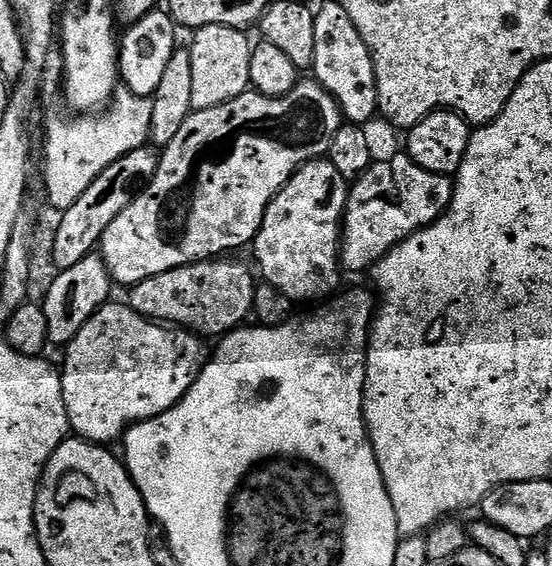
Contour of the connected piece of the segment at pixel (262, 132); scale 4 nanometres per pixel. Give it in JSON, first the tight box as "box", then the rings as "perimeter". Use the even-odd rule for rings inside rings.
{"box":[100,77,344,285],"perimeter":[[[310,77],[299,81],[287,95],[268,97],[251,89],[224,105],[216,105],[212,109],[191,111],[189,117],[184,121],[184,125],[180,125],[180,133],[176,133],[176,137],[172,137],[169,145],[161,148],[158,168],[152,182],[133,199],[128,205],[128,209],[124,209],[124,213],[120,213],[120,217],[116,217],[116,221],[112,221],[112,225],[108,225],[108,229],[102,234],[100,254],[106,263],[106,268],[110,271],[111,280],[115,284],[133,285],[152,277],[156,273],[168,273],[172,269],[186,267],[190,263],[205,263],[207,259],[234,253],[237,247],[242,247],[245,243],[246,246],[253,244],[254,238],[258,235],[258,230],[262,228],[264,213],[270,202],[276,197],[276,193],[308,161],[329,156],[332,137],[336,137],[336,129],[340,129],[343,122],[344,116],[338,108],[338,102]]]}

